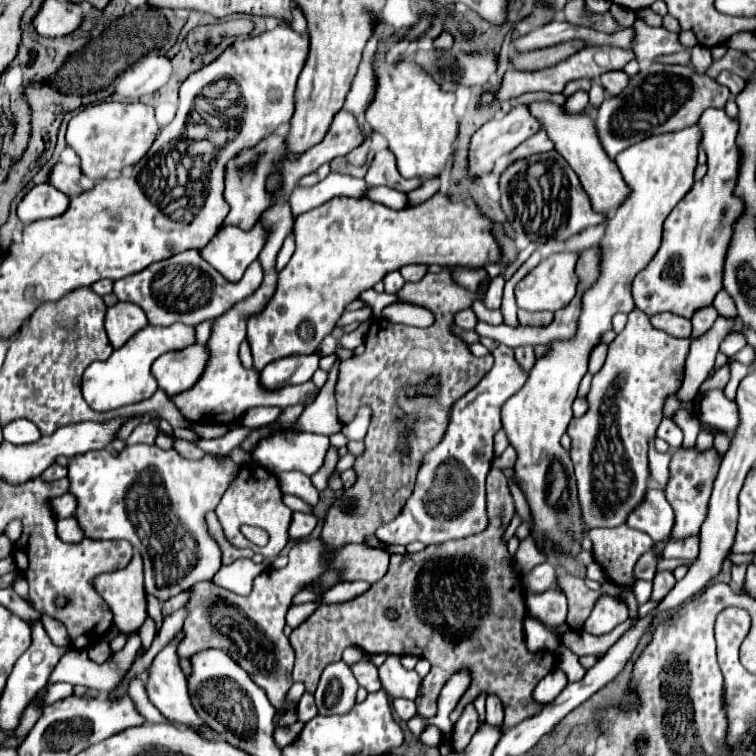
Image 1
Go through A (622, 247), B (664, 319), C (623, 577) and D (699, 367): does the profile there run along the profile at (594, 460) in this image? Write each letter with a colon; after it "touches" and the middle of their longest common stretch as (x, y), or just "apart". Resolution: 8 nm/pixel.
A: touches (577, 492)
B: touches (665, 331)
C: touches (606, 527)
D: touches (684, 365)

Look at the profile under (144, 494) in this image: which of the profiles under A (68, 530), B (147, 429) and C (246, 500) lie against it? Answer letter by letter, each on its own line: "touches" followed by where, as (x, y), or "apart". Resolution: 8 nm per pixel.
A: touches (78, 526)
B: touches (140, 443)
C: touches (223, 494)

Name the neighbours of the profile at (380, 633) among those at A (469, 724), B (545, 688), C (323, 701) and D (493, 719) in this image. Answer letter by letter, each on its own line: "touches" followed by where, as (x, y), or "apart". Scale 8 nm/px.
A: touches (462, 712)
B: touches (535, 687)
C: touches (322, 672)
D: touches (502, 708)

